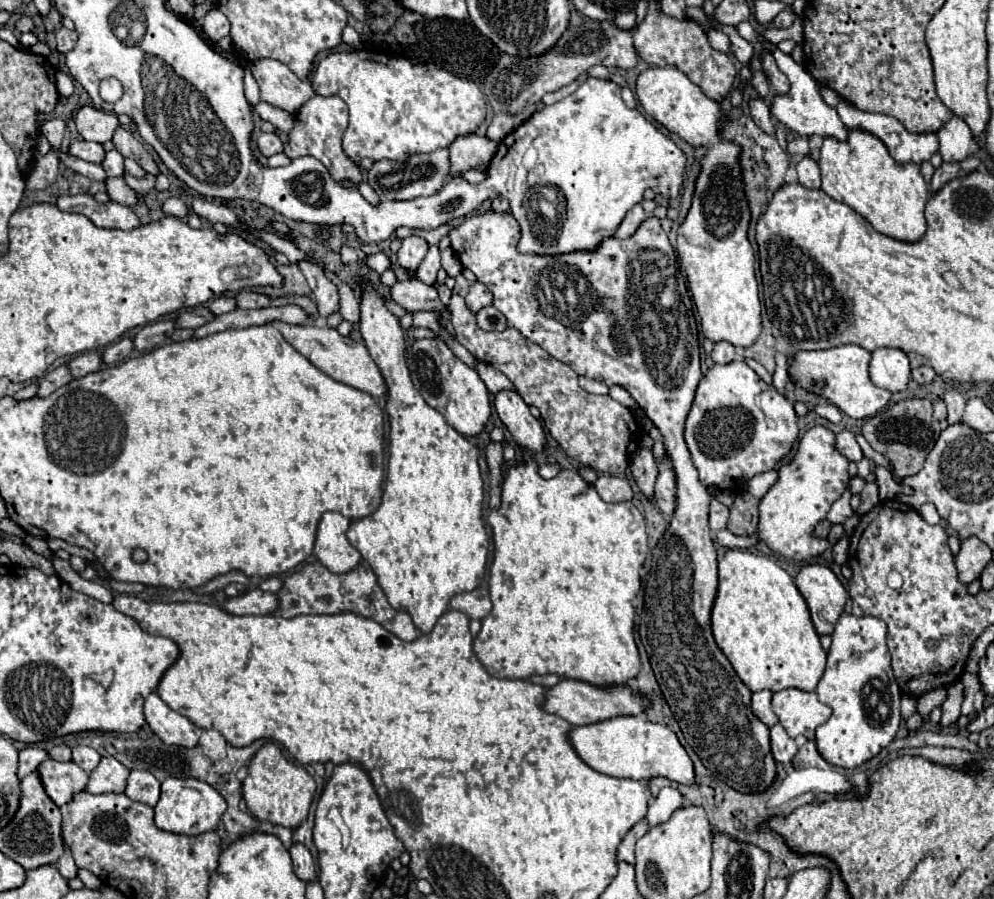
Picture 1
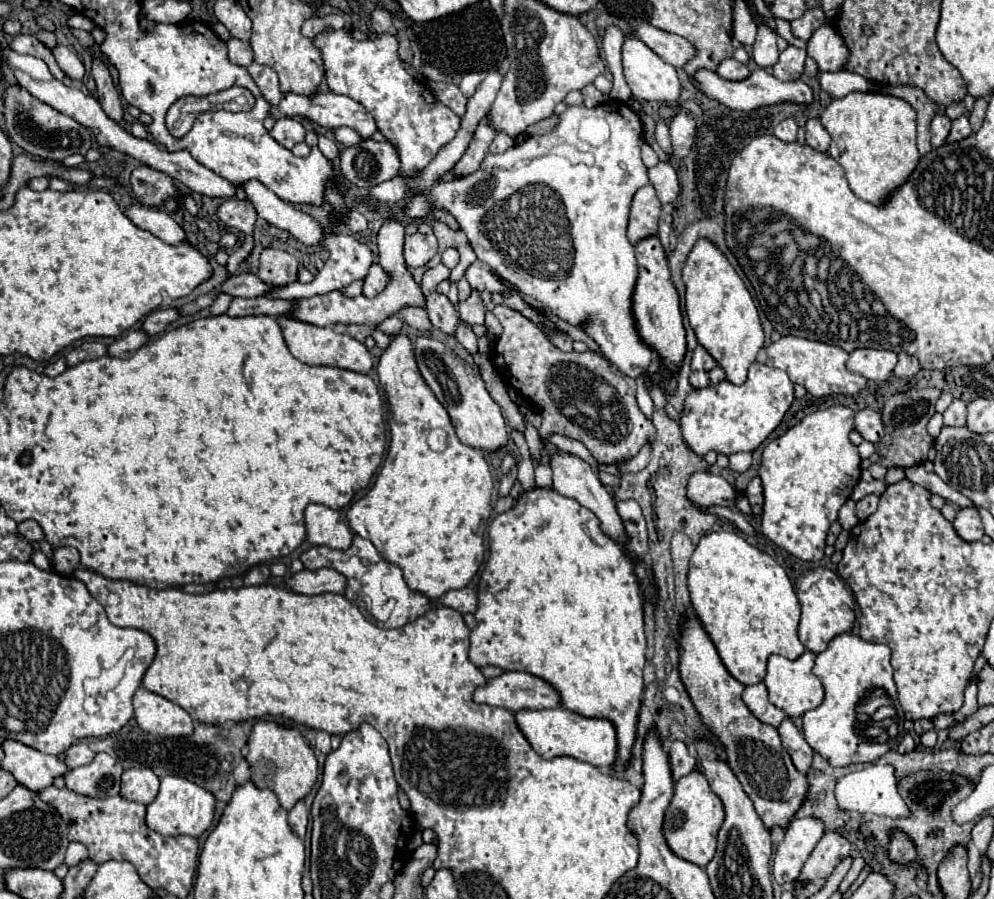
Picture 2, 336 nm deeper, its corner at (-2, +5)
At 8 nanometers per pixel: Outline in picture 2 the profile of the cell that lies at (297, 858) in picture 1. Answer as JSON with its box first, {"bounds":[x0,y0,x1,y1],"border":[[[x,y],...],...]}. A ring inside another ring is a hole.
{"bounds":[289,800,309,838],"border":[[[299,800],[291,810],[289,810],[289,824],[291,828],[303,838],[305,836],[305,830],[307,830],[307,818],[309,818],[309,812],[303,804],[303,800]]]}

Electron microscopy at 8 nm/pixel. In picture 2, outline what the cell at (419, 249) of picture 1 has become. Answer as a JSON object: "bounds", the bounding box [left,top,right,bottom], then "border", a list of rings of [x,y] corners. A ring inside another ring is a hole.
{"bounds":[405,234,437,268],"border":[[[413,234],[405,238],[405,262],[409,268],[425,266],[437,254],[437,238],[433,234]]]}

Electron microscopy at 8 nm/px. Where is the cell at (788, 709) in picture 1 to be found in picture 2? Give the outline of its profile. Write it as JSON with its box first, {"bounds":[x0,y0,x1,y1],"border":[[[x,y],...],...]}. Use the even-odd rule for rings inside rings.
{"bounds":[763,652,823,716],"border":[[[803,652],[797,660],[789,660],[785,656],[771,654],[767,660],[767,676],[763,684],[767,686],[769,700],[787,712],[787,716],[803,716],[807,710],[817,708],[823,702],[823,686],[819,678],[811,672],[815,664],[815,654],[813,652]]]}

